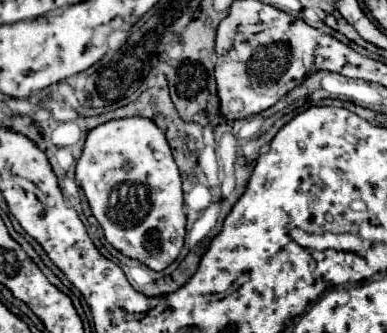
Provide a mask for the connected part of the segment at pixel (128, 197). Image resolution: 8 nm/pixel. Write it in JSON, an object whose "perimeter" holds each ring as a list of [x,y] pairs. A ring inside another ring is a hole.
{"perimeter":[[[120,118],[96,126],[86,136],[82,156],[76,162],[76,180],[84,190],[94,218],[100,222],[106,240],[124,256],[134,258],[160,272],[170,266],[184,244],[184,200],[178,166],[172,158],[164,132],[148,118]]]}

